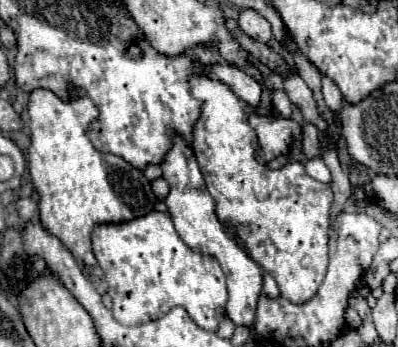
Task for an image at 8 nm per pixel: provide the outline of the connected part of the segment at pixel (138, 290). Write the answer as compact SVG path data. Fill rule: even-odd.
M153 211L145 217L95 227L95 257L105 273L113 303L113 317L121 325L141 325L159 319L173 307L185 307L189 317L205 331L215 331L225 317L227 279L217 259L191 251L177 235L169 215Z

